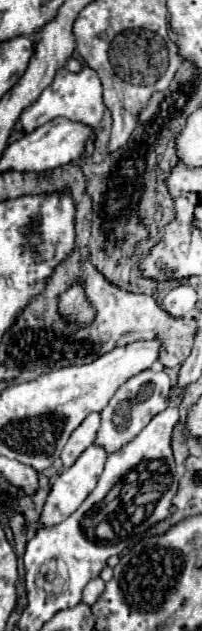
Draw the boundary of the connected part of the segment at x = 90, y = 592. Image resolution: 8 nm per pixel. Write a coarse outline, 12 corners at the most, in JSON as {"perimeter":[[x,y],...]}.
{"perimeter":[[99,577],[91,579],[83,589],[81,601],[93,605],[101,595],[103,583]]}

